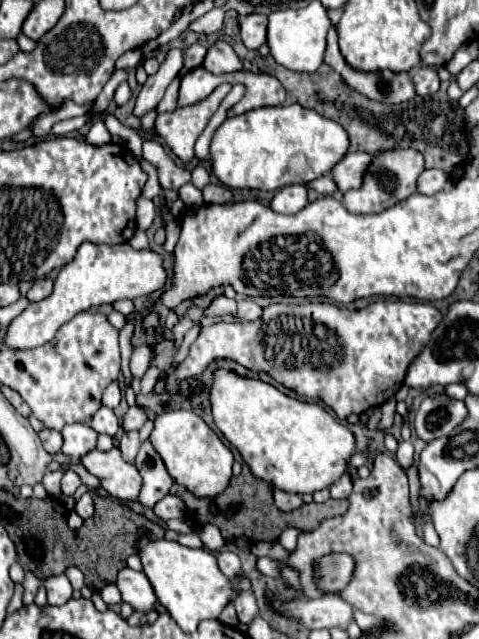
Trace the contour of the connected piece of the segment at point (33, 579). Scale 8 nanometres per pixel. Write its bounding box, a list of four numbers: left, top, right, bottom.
[23,572,41,606]

